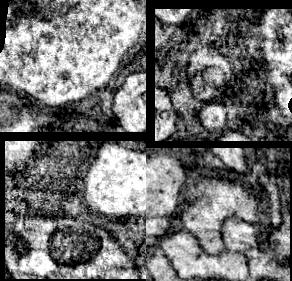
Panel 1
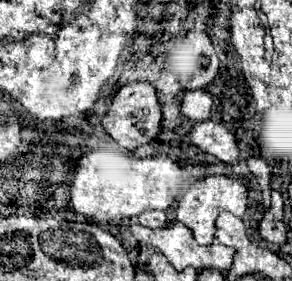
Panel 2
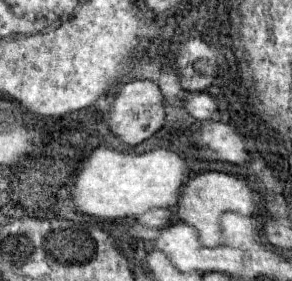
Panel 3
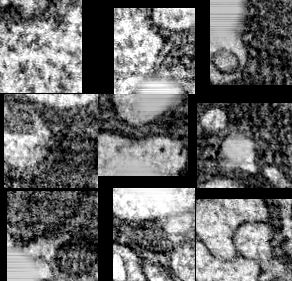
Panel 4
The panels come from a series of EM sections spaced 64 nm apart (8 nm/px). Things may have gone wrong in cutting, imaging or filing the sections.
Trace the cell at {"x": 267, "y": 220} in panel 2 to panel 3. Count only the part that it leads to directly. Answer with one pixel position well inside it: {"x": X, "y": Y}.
{"x": 282, "y": 235}

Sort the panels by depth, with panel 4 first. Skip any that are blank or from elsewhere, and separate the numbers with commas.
4, 1, 3, 2

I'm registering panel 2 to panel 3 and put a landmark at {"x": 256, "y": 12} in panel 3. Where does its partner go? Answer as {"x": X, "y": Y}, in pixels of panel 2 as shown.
{"x": 254, "y": 9}

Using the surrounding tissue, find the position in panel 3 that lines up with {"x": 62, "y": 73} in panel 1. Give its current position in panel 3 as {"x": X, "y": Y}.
{"x": 62, "y": 82}

